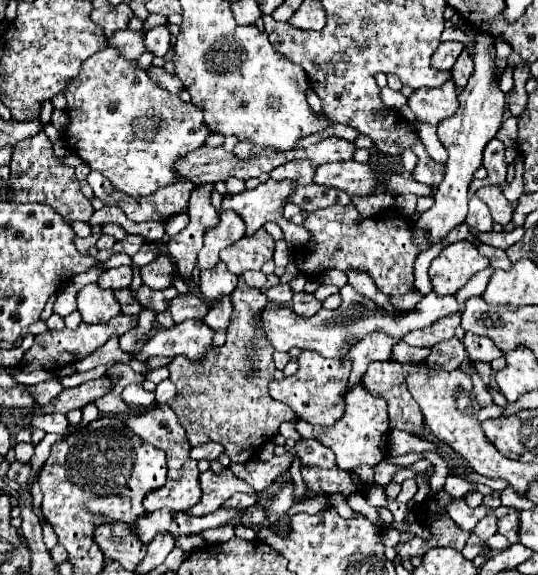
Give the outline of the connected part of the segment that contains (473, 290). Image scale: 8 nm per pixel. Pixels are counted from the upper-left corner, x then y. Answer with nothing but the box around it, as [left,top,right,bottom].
[456,266,492,308]

